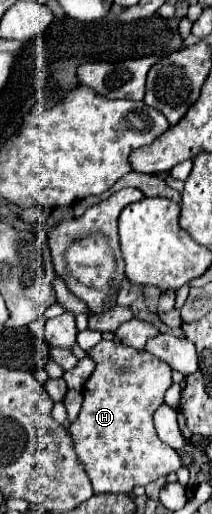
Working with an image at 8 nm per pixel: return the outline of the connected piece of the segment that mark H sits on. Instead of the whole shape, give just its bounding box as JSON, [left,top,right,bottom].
[68,341,182,493]

